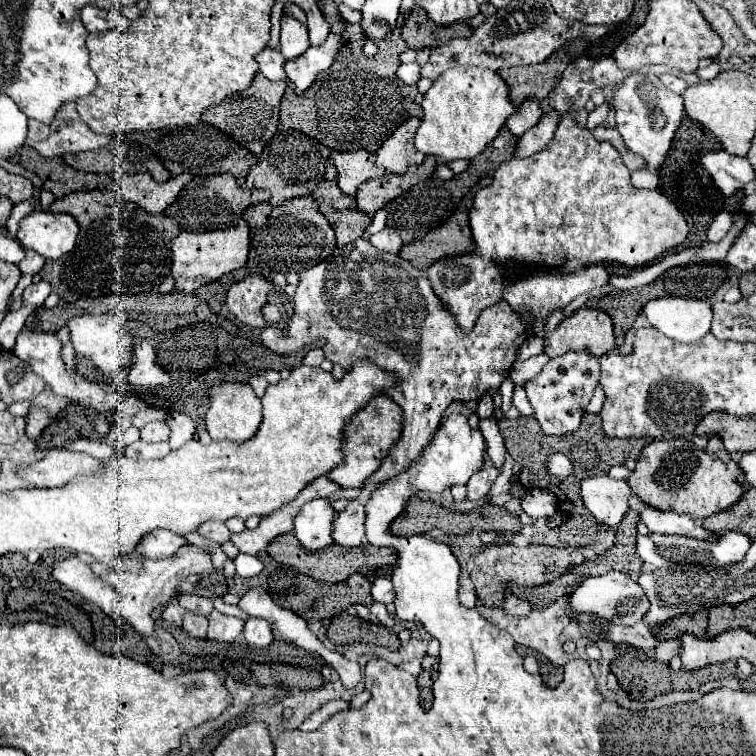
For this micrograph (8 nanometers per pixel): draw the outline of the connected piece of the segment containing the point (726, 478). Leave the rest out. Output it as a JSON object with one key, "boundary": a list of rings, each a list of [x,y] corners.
{"boundary":[[[656,440],[642,448],[636,470],[628,478],[632,492],[656,510],[672,510],[704,520],[736,504],[746,492],[744,472],[726,450],[706,452],[684,446],[684,440]]]}

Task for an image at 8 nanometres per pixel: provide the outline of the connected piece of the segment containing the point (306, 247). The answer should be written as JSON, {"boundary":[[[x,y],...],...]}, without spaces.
{"boundary":[[[312,196],[292,198],[282,206],[272,206],[270,202],[254,204],[244,210],[242,218],[250,224],[250,258],[246,268],[252,274],[302,272],[324,262],[336,250],[334,230]]]}

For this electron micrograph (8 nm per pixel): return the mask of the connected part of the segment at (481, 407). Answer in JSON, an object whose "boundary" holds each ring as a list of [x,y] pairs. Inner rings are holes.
{"boundary":[[[484,396],[478,400],[478,408],[476,408],[476,414],[480,418],[492,418],[494,414],[494,406],[492,406],[492,396]]]}

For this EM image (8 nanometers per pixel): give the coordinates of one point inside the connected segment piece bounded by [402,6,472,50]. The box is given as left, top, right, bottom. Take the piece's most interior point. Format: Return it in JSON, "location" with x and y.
{"location":[419,31]}

